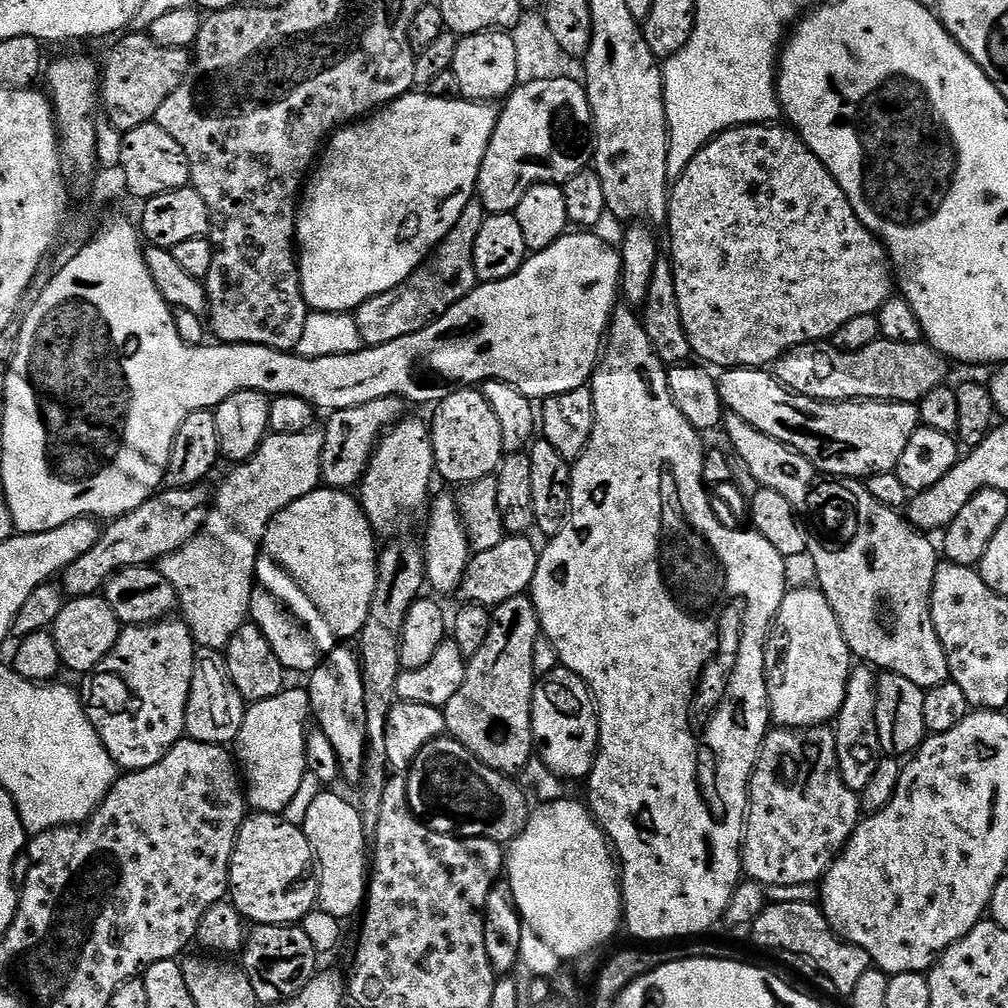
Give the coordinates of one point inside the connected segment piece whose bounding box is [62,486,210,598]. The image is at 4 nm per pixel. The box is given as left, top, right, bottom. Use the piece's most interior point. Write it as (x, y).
(165, 522)

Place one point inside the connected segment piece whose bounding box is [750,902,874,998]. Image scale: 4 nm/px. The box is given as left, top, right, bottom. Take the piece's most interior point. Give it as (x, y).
(801, 929)

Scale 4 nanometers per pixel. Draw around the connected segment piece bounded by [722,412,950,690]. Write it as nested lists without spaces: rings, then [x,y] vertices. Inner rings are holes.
[[[728,412],[725,415],[722,421],[722,432],[728,435],[728,440],[732,443],[733,449],[731,448],[731,451],[734,453],[735,459],[740,460],[754,474],[756,481],[760,483],[760,487],[778,490],[778,494],[782,494],[782,498],[786,498],[786,502],[790,502],[790,506],[794,506],[796,515],[806,525],[806,531],[809,535],[808,552],[810,553],[810,557],[812,556],[813,566],[816,567],[817,581],[815,580],[815,583],[818,585],[820,591],[823,592],[826,602],[830,602],[830,610],[834,610],[834,618],[838,618],[838,626],[846,638],[848,648],[852,651],[853,657],[857,661],[871,666],[873,669],[902,674],[902,678],[910,678],[910,682],[914,682],[919,688],[925,690],[949,680],[946,650],[934,630],[934,622],[932,621],[932,587],[934,586],[934,574],[936,573],[938,563],[937,545],[935,548],[928,541],[931,539],[925,533],[921,532],[920,529],[913,528],[897,509],[882,506],[882,502],[878,502],[878,498],[870,495],[867,487],[860,480],[825,476],[802,453],[795,452],[793,448],[787,448],[782,442],[778,442],[774,438],[762,434],[762,430],[754,430],[754,426],[750,426],[750,422],[742,422],[742,418],[738,418],[738,414]]]

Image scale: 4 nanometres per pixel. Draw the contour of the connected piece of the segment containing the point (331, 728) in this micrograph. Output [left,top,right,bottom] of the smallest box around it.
[306,647,368,781]

